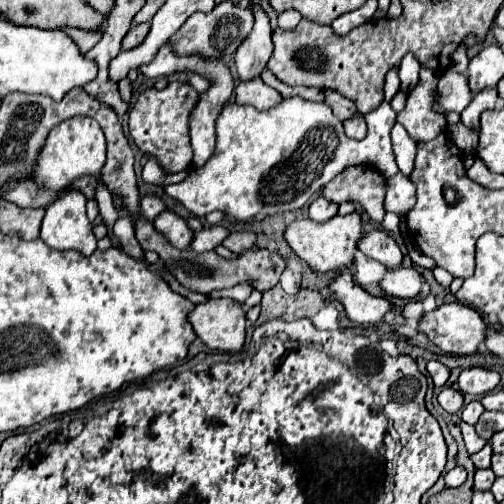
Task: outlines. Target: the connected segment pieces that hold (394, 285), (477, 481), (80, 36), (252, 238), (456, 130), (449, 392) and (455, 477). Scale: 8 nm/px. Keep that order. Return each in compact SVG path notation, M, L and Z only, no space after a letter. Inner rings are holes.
M414 268L388 270L380 282L382 290L388 296L398 296L398 298L408 298L408 300L414 300L420 296L422 284L424 284L424 278Z
M488 468L488 470L476 470L476 476L474 476L474 488L476 490L490 490L490 486L494 484L496 476L494 472Z
M102 26L102 30L80 30L80 28L64 28L64 32L80 46L80 50L82 52L88 52L92 46L96 46L98 44L98 40L102 38L102 34L104 34L104 26Z
M230 232L228 238L222 242L222 246L226 246L230 252L236 254L244 254L246 250L250 250L256 242L256 234L254 232Z
M462 124L448 126L448 136L464 154L472 154L478 146L478 136L472 136L472 132L468 132Z
M444 388L444 390L438 394L438 402L440 402L440 406L442 406L446 412L454 414L454 412L458 412L458 410L462 408L464 398L462 398L462 392L452 390L452 388Z
M456 466L444 474L444 482L448 488L458 488L466 482L466 470L462 466Z

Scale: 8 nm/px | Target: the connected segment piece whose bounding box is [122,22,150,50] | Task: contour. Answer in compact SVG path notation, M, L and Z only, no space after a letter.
M144 22L144 24L136 24L136 26L132 26L132 28L128 30L128 34L124 36L124 40L122 40L122 50L130 50L130 48L138 46L138 44L146 38L148 30L150 30L150 22Z

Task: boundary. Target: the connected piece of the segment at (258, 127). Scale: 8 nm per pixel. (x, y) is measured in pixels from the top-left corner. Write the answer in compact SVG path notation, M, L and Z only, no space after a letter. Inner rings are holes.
M294 96L284 98L280 106L264 112L252 106L226 104L216 120L214 154L184 182L166 186L164 192L180 200L182 206L198 218L220 210L244 222L256 216L300 210L324 182L330 182L348 166L370 162L386 178L398 174L400 168L390 144L390 128L396 122L396 112L382 100L380 108L364 117L367 135L358 142L344 134L342 122L324 102Z

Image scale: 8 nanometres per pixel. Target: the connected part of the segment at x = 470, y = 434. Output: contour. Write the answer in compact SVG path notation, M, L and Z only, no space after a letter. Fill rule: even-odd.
M460 424L460 428L462 428L462 436L464 436L464 444L466 444L466 450L468 450L468 454L474 454L474 452L478 452L478 450L482 450L482 446L486 444L486 440L484 438L480 438L476 432L474 432L474 426L470 426L470 424Z

